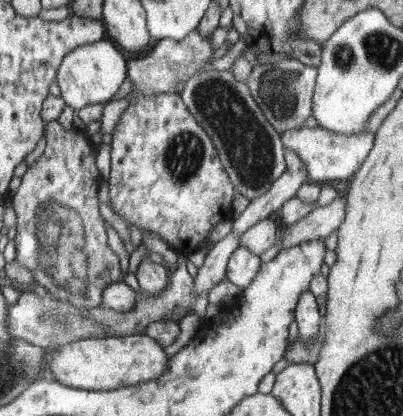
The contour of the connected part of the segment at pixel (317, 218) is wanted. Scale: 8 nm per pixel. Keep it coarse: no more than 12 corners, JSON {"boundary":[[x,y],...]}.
{"boundary":[[347,194],[287,226],[279,250],[327,238],[345,219]]}

